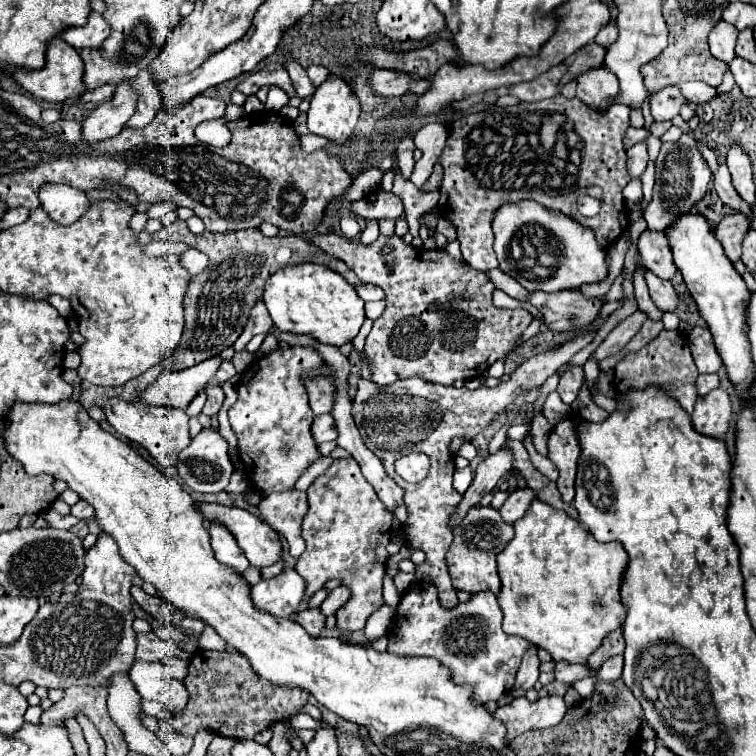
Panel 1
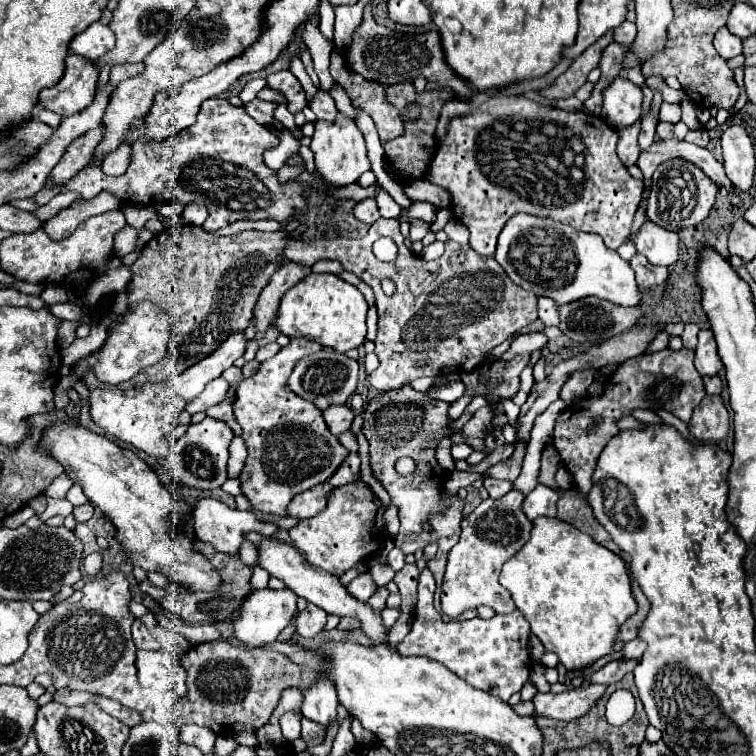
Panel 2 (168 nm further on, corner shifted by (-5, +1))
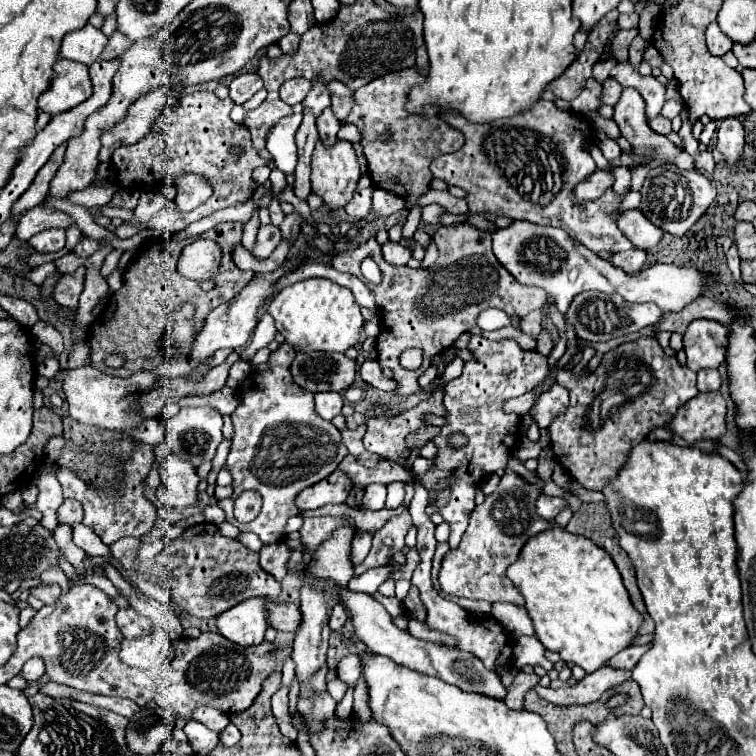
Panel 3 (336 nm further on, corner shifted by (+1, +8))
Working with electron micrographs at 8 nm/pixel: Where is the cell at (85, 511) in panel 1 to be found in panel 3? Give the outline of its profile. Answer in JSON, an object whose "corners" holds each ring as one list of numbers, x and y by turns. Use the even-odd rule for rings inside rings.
{"corners":[[64,500,58,508,58,518,64,524,78,524,82,522,82,506,78,500]]}

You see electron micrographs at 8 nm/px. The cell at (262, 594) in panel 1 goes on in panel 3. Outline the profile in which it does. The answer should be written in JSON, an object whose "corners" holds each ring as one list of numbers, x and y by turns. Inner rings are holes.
{"corners":[[250,598,250,600,246,600,246,602,236,604,234,608,222,612,222,614,216,618,218,632,220,632,224,638,228,638,230,642,240,644,240,646,258,646,258,644,262,644,264,632,266,632,266,628,268,628,264,602,266,602,266,598]]}

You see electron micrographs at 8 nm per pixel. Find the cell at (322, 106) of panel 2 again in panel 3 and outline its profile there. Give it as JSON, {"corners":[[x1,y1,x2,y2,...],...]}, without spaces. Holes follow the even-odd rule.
{"corners":[[326,108,324,114,320,114,320,118,316,120,316,126,318,126,320,142,326,144,326,146,334,146,336,144,336,134,340,130,340,122,334,118,330,108]]}

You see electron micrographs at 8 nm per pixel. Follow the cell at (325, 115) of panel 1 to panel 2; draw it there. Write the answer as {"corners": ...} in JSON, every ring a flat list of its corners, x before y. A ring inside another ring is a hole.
{"corners":[[338,111,338,117,334,121,316,121,314,125,314,135,310,149,314,151,314,161,316,161,316,171,334,185,348,185,356,183,358,177,370,169,370,161,366,157,366,145,364,145,364,135,358,129,358,125,346,117,344,113]]}

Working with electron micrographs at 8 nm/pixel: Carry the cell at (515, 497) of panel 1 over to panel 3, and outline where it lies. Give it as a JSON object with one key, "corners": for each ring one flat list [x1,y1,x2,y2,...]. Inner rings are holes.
{"corners":[[540,496,540,498,538,498,536,508,538,508,538,514,540,514,542,518,546,518,546,520,554,520,554,518,556,518,556,514,558,514,566,504,568,504,568,502,566,502,564,498]]}

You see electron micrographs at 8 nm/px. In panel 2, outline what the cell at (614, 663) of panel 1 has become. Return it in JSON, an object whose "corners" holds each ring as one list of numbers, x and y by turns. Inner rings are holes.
{"corners":[[636,637,634,641,628,641,624,647,622,647,622,659,640,659,642,653,644,653,646,645]]}

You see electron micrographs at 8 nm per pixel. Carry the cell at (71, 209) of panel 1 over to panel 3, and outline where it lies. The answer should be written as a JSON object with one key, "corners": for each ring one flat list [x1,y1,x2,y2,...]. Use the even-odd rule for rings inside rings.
{"corners":[[52,228,52,230,44,230,36,236,32,236,28,240,28,244,36,250,36,252,42,252,42,254,48,254,48,252,58,252,64,248,66,244,66,232,64,230,58,230,58,228]]}

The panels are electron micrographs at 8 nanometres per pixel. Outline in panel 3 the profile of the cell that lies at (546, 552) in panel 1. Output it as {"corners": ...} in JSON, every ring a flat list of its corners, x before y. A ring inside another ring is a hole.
{"corners":[[554,524,552,530,538,534,524,544,518,562,514,562,506,574,524,594,528,616,534,624,538,640,546,646,546,650,558,652,564,662,580,666,587,674,606,666,614,654,628,648,638,636,642,614,632,606,630,596,622,584,622,576,610,554,600,550,594,542,588,542,588,538,568,534]]}

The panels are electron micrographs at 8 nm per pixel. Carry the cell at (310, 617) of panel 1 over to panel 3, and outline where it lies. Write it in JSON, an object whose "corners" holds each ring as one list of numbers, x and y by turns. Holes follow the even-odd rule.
{"corners":[[268,600,266,612,268,612,266,616,268,626,278,632,294,632,300,626,300,608,296,604]]}

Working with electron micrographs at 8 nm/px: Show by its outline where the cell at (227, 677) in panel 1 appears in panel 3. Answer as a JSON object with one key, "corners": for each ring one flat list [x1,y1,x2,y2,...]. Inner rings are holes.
{"corners":[[202,632,194,640,192,638,178,638,172,642,172,646,174,646,176,658,166,672,166,680,168,680,170,696,174,702,174,712,178,716,192,716,192,710,198,706,212,706,224,714,234,714,234,712,246,710,248,706,252,706,254,698,260,694,262,682,276,668,276,650,274,650,274,644,270,644,270,642,262,642,260,646,244,648,244,646,236,646,234,642,228,642,218,632]]}

